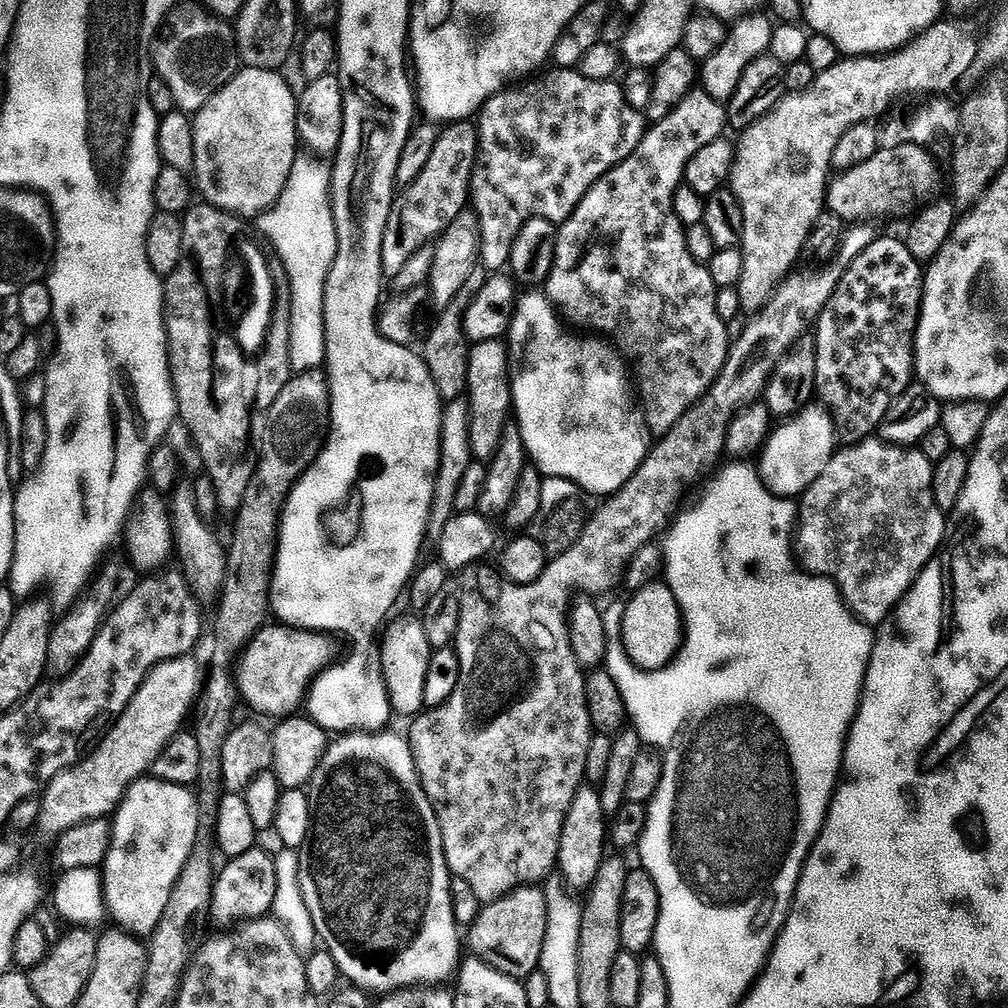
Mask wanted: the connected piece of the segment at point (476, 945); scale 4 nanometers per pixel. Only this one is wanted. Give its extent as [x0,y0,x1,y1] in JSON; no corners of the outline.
[466,886,546,982]

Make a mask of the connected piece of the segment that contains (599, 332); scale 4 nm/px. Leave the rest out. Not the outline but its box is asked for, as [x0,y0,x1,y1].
[546,90,730,434]

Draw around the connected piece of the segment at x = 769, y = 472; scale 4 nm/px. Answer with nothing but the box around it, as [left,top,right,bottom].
[758,410,838,498]

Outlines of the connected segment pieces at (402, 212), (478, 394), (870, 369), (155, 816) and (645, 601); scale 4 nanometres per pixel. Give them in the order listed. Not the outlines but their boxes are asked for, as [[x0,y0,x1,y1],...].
[[381,122,480,277],[466,339,514,462],[814,238,922,422],[102,778,200,938],[621,583,685,672]]

